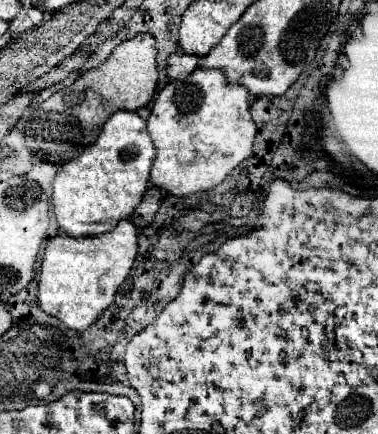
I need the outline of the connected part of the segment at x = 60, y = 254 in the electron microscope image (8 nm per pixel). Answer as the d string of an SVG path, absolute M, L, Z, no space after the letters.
M130 220L100 236L70 238L58 234L48 240L38 280L38 306L42 312L58 318L76 332L88 330L98 316L114 302L118 286L126 280L138 255L138 230Z

